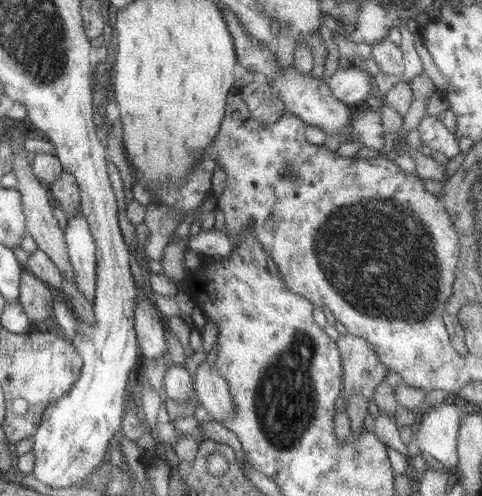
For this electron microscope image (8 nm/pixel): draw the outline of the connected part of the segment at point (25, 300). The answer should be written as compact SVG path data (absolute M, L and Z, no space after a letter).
M24 270L19 287L20 294L17 301L32 323L52 318L53 298L56 293L52 286Z

